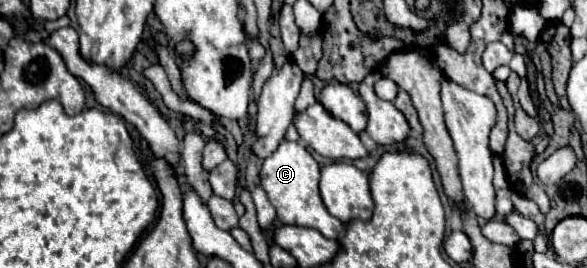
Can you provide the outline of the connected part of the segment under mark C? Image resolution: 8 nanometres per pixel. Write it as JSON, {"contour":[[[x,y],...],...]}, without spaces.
{"contour":[[[283,139],[279,147],[273,151],[273,155],[267,157],[261,167],[261,185],[267,191],[267,197],[271,205],[275,207],[277,219],[281,223],[313,227],[323,237],[337,239],[343,223],[337,217],[329,215],[329,211],[325,209],[321,195],[319,195],[319,177],[321,177],[319,163],[311,157],[307,147],[299,141]]]}

